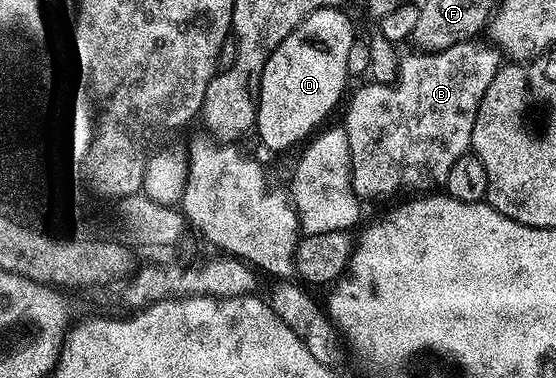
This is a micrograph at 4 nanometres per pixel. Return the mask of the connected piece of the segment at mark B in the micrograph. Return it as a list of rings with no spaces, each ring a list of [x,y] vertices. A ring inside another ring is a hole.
[[[471,40],[452,44],[452,48],[443,50],[427,50],[410,54],[401,59],[397,65],[397,78],[393,82],[376,82],[367,81],[367,86],[362,86],[354,95],[349,95],[346,106],[346,121],[344,127],[348,134],[349,147],[351,148],[351,186],[359,200],[366,198],[394,198],[397,194],[406,194],[402,196],[422,196],[427,192],[437,191],[445,187],[448,180],[448,172],[452,172],[452,166],[456,164],[462,156],[471,149],[470,141],[472,140],[472,128],[476,124],[476,116],[484,100],[484,94],[488,92],[488,86],[496,76],[496,72],[504,65],[504,54],[497,45],[482,42],[483,40]]]

